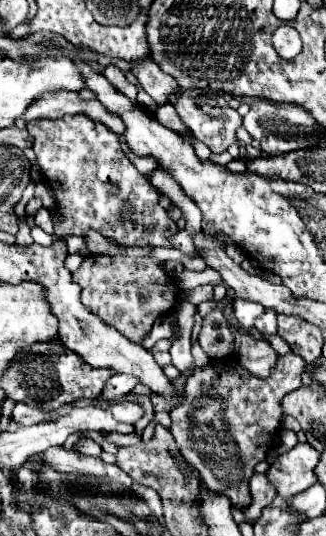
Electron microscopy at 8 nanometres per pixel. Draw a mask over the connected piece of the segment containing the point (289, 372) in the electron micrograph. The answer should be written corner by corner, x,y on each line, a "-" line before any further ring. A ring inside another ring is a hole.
289,353
279,357
269,379
255,379
253,375
247,375
233,357
227,359
227,363
211,363
205,369
195,367
191,371
181,401
175,403
169,413
169,431
181,455
195,465
209,491
227,495
235,507
251,503
247,483
253,475
253,467
273,451
275,435
281,425
279,401
289,391
301,387
303,369
303,359
-
205,403
223,403
223,419
217,419
215,423
205,421

